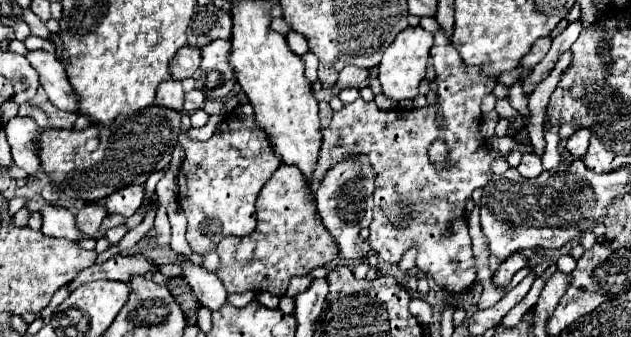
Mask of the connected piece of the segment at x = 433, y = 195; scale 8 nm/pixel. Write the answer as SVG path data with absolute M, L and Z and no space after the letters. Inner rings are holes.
M443 28L435 32L435 42L431 48L431 60L433 68L437 72L437 104L427 104L423 108L413 110L379 110L375 102L365 102L363 98L357 98L351 104L345 104L341 112L335 112L331 118L331 124L321 129L323 142L321 152L315 168L315 180L321 180L329 166L337 164L349 154L367 154L369 162L375 170L375 214L373 222L369 226L369 244L385 262L399 262L403 252L411 248L413 244L419 246L417 254L417 268L431 276L437 286L453 292L463 294L471 288L475 282L475 266L473 266L473 252L471 252L471 238L467 232L467 222L463 218L465 202L471 198L475 188L483 188L491 180L491 162L501 156L493 150L489 150L487 142L479 138L479 116L481 116L481 100L491 94L493 86L497 84L495 76L477 76L477 68L469 68L463 64L461 56L457 54L453 42L445 34ZM441 112L445 126L435 126L435 114ZM435 140L443 140L449 148L449 156L443 166L435 166L429 160L429 148ZM453 228L453 234L447 238L445 230Z

